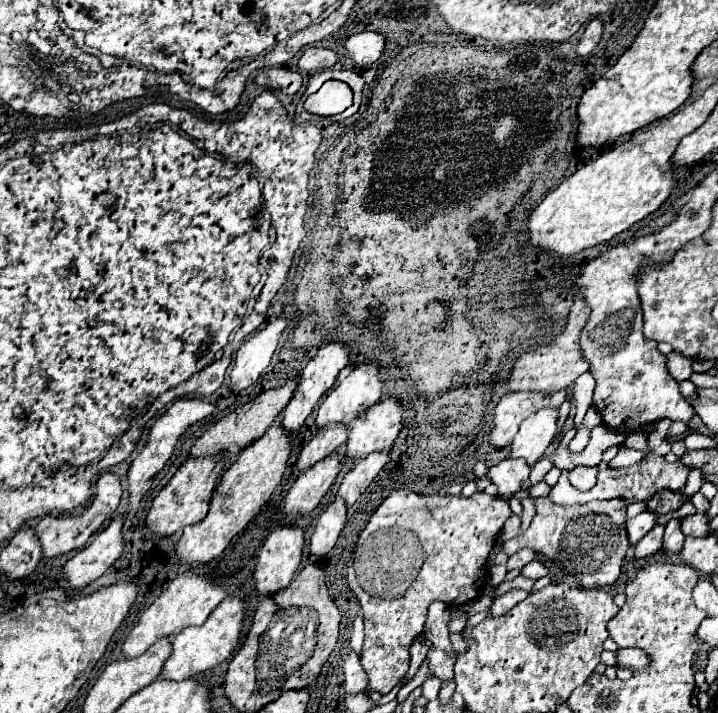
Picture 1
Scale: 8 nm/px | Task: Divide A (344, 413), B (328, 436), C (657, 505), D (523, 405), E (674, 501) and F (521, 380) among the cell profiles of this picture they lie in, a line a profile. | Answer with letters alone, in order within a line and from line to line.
A
B
C E
D
F

